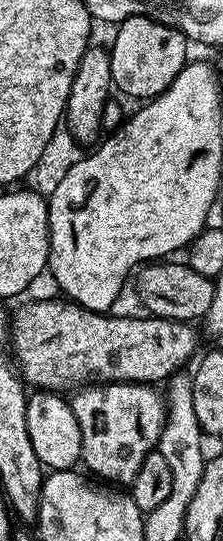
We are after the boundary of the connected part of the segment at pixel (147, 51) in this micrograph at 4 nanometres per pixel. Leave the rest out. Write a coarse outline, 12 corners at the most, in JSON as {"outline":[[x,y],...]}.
{"outline":[[147,16],[117,25],[113,87],[159,96],[186,67],[188,41]]}

